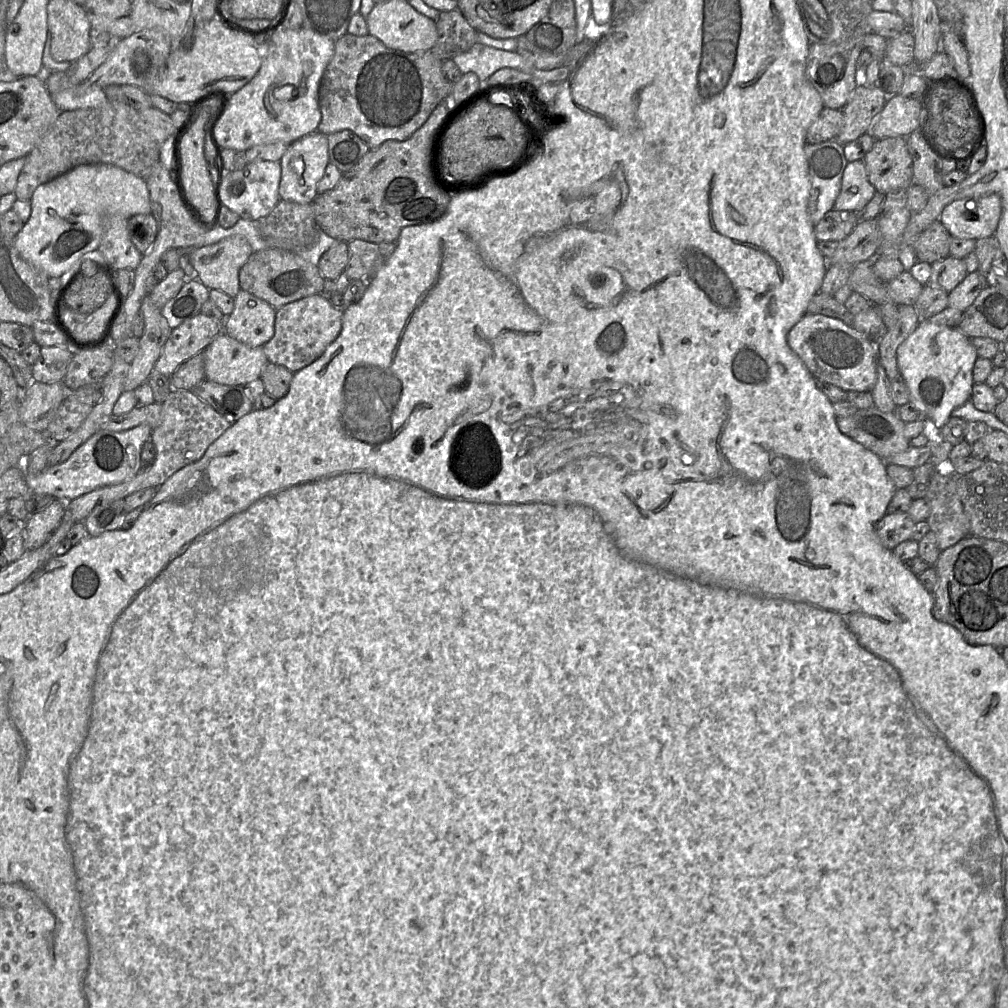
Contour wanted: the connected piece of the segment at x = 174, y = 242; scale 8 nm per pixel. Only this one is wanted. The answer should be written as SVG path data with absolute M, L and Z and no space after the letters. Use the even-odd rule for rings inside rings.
M159 161L149 176L144 179L149 190L152 214L159 223L159 232L152 248L143 254L140 264L135 269L134 288L125 298L124 311L126 314L126 336L132 336L132 324L135 316L140 312L147 292L147 281L153 277L155 267L161 262L162 255L171 248L178 249L184 254L189 251L213 245L219 239L214 238L214 228L204 222L185 200L180 188L169 174L169 170Z

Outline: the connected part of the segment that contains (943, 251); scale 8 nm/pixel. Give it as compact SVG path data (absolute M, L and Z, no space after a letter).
M939 220L932 222L913 241L918 261L933 264L950 255L950 234Z

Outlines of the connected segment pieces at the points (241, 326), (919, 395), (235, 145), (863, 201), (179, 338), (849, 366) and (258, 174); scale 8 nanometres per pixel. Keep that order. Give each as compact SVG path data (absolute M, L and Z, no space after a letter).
M242 289L234 302L234 310L223 324L224 333L250 347L263 347L275 333L277 309Z
M921 318L914 331L898 347L897 366L909 390L909 402L928 417L933 430L939 431L955 408L970 401L977 358L970 338L958 327L939 325L929 318Z
M283 27L270 36L266 55L255 77L237 92L230 94L227 109L215 127L215 137L223 149L246 151L257 145L284 142L292 144L318 130L321 121L319 87L324 71L333 58L335 41L310 29Z
M862 160L848 162L844 168L840 192L833 209L857 213L872 199L876 189L868 179Z
M203 314L185 320L172 330L154 370L170 377L184 362L202 353L222 331L222 324Z
M805 314L788 332L787 342L807 369L820 383L837 386L844 391L871 391L877 376L876 343L842 320L822 314Z
M255 161L243 168L225 170L220 186L220 198L227 208L246 220L259 220L267 217L280 202L279 184L281 181L280 161Z

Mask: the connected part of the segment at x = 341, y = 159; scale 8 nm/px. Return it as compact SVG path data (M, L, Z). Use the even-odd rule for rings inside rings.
M350 130L327 135L329 161L341 173L352 170L370 150L367 144Z

